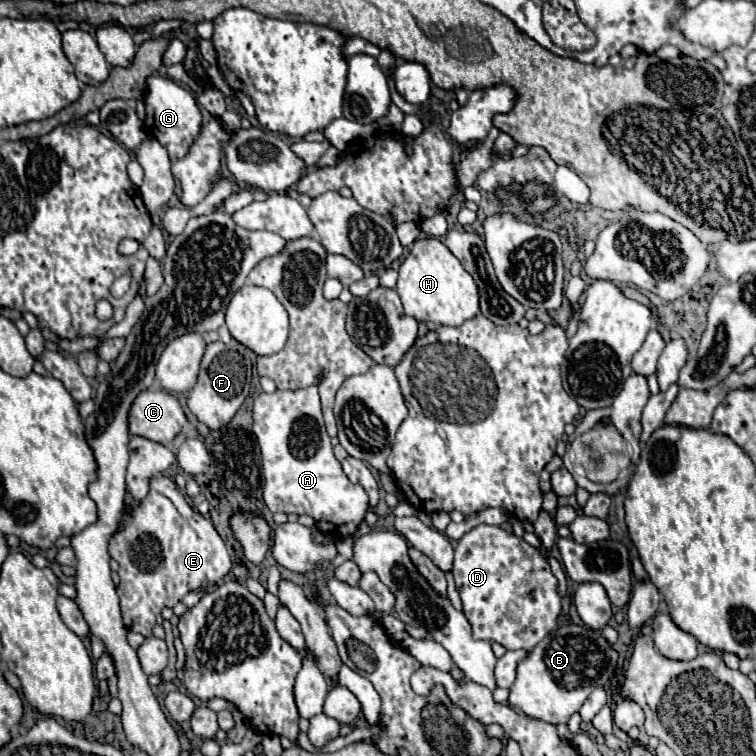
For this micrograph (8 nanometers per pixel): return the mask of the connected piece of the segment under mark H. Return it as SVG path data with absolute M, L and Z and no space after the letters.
M417 239L399 267L397 289L403 309L417 321L459 327L479 313L479 289L461 261L439 239Z

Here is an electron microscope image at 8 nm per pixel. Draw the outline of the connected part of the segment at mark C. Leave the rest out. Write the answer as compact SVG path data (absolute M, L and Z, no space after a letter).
M141 391L129 409L129 433L167 447L185 423L179 401L167 391Z

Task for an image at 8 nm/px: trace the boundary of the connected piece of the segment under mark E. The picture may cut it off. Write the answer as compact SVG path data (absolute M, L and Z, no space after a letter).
M164 475L151 479L149 495L145 501L133 509L133 517L127 521L127 527L113 535L109 543L109 555L119 563L121 583L117 585L117 595L121 601L123 621L127 623L129 631L141 633L143 637L151 637L151 629L163 607L173 607L191 591L207 589L207 583L221 585L233 567L227 547L217 535L213 523L199 515L176 484Z

